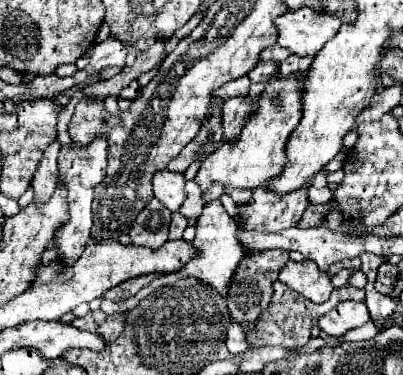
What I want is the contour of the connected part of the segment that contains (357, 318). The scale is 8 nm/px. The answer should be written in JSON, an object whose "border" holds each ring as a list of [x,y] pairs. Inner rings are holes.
{"border":[[[342,301],[318,319],[318,327],[328,335],[344,335],[346,331],[362,327],[368,321],[370,315],[362,301]]]}

